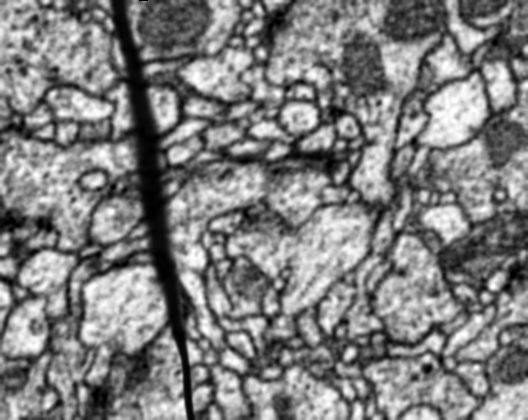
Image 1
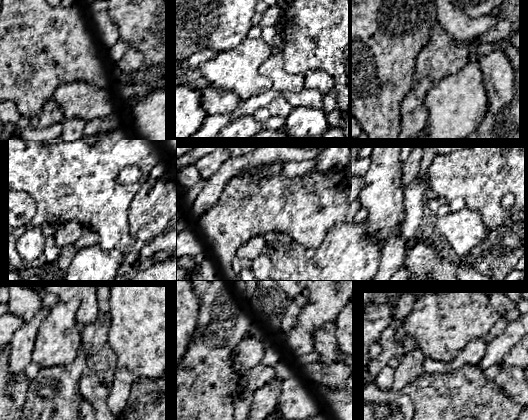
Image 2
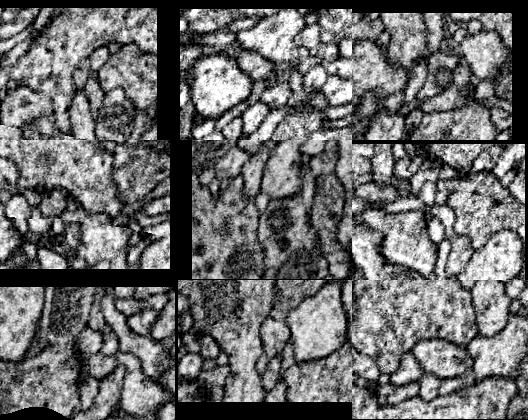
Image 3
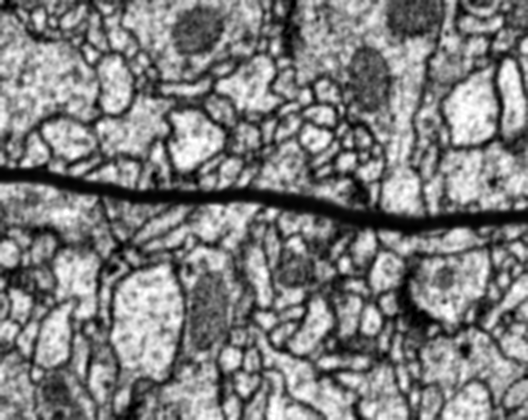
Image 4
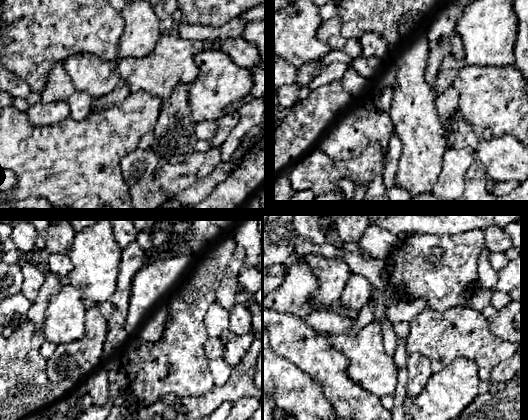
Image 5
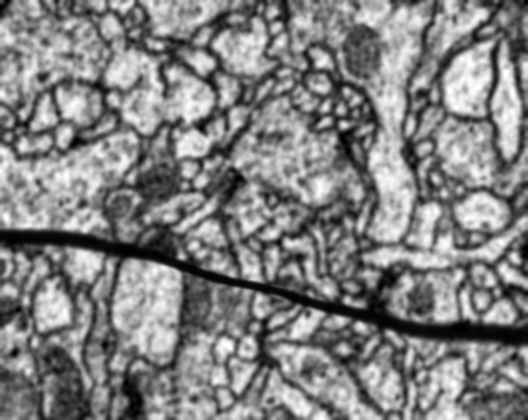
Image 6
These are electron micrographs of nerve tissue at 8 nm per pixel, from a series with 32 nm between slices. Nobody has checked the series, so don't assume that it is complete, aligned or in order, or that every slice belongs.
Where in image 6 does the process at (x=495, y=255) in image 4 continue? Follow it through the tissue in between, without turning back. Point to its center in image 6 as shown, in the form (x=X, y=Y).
(x=482, y=276)

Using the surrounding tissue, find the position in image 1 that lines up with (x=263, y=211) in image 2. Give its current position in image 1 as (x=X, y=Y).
(x=246, y=186)

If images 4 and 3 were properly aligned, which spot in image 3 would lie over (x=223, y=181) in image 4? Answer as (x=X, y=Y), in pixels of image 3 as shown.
(x=247, y=129)

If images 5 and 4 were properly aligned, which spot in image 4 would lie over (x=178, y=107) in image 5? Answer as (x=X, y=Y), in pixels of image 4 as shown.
(x=156, y=168)

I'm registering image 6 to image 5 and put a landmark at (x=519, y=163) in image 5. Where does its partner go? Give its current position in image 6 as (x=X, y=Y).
(x=487, y=215)

